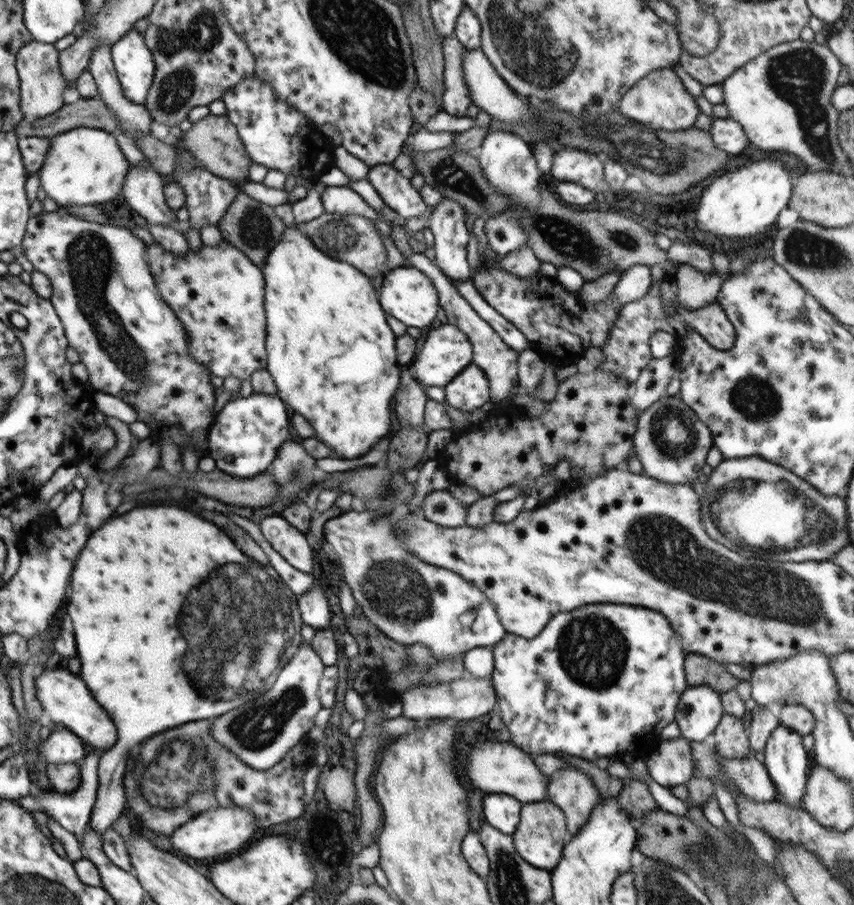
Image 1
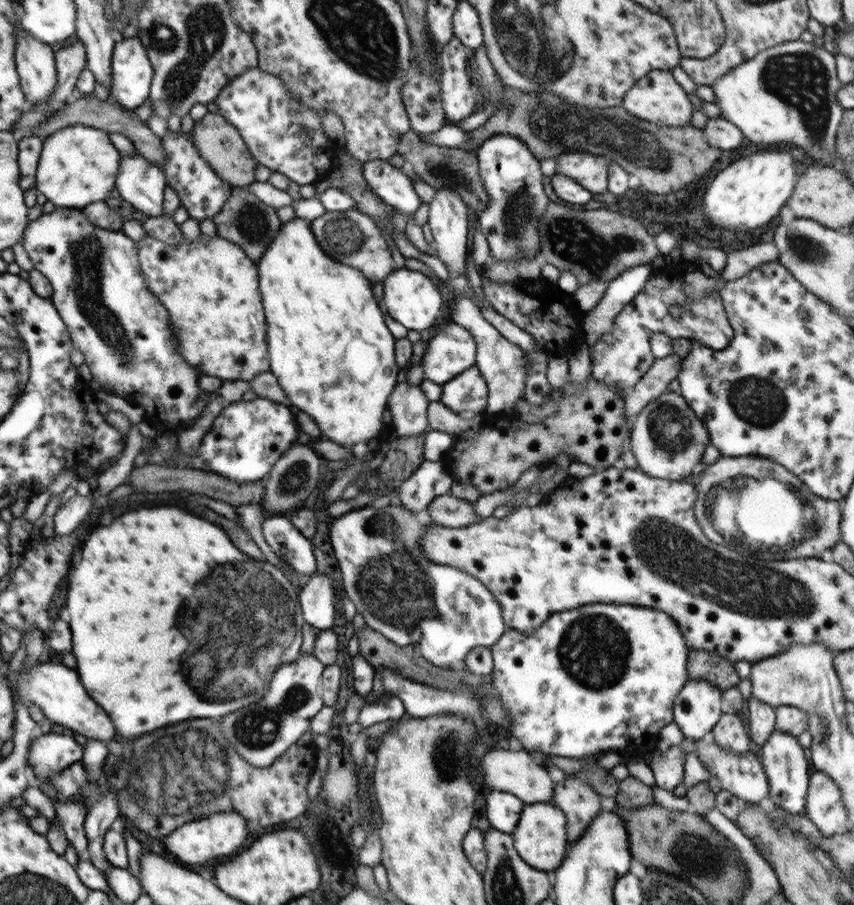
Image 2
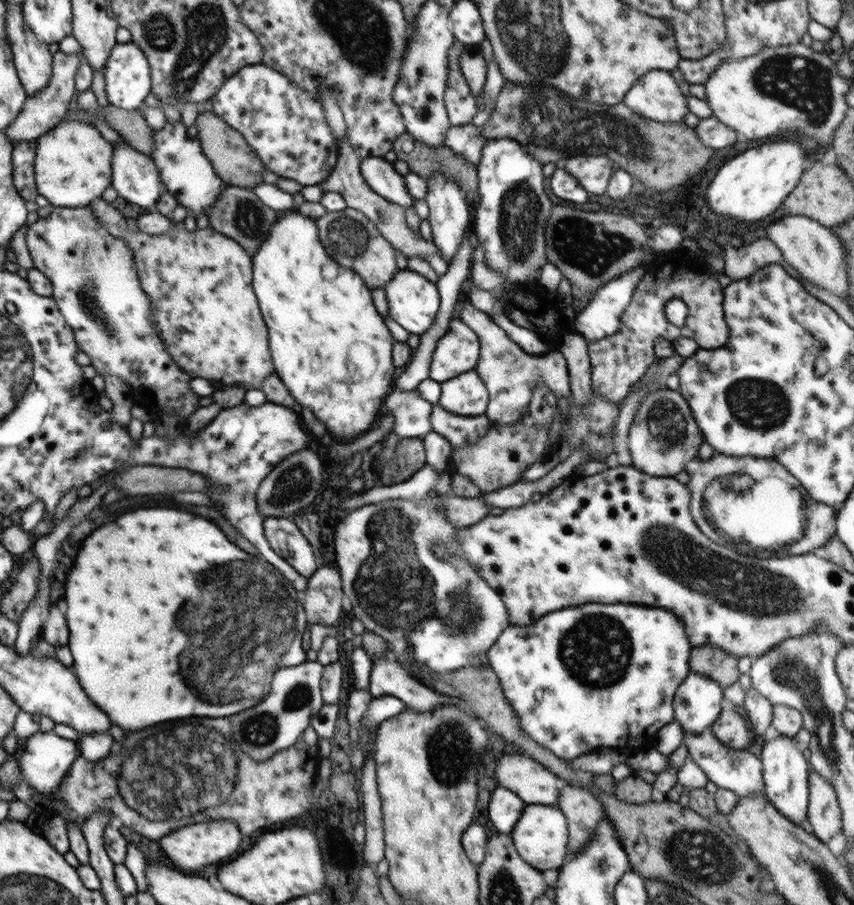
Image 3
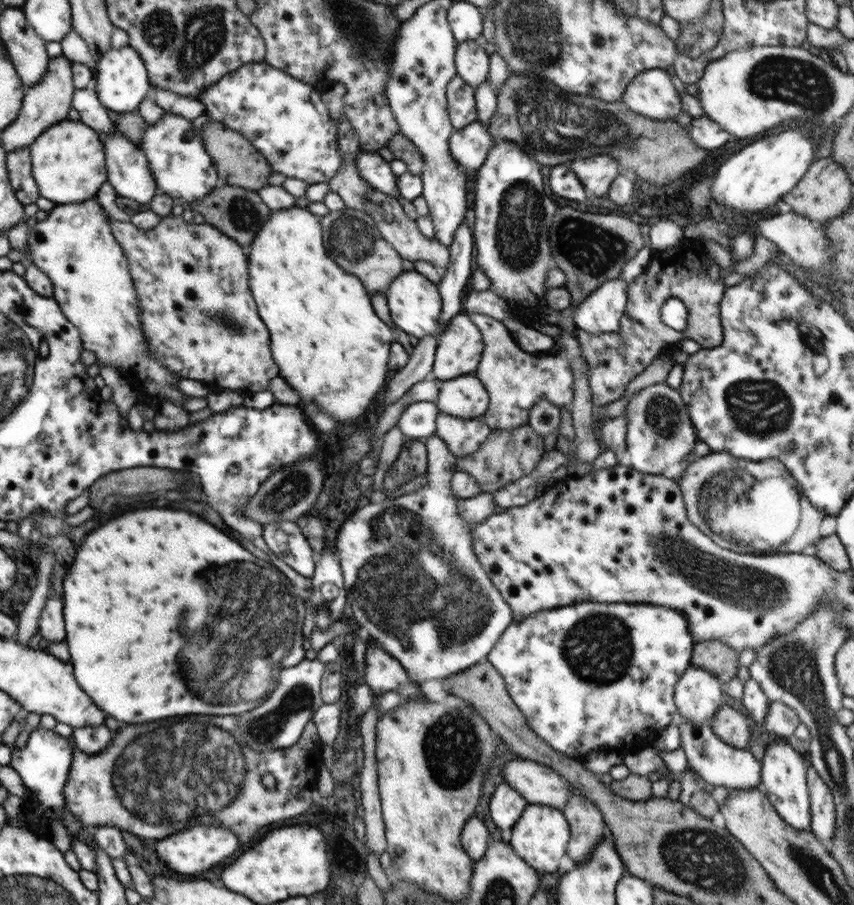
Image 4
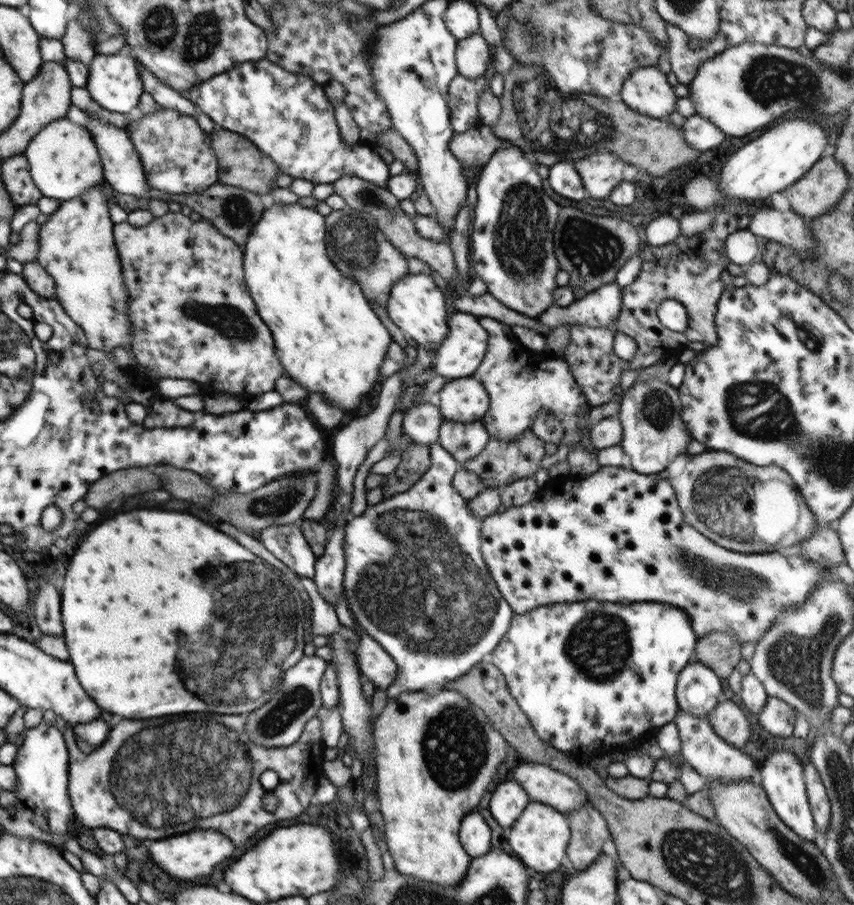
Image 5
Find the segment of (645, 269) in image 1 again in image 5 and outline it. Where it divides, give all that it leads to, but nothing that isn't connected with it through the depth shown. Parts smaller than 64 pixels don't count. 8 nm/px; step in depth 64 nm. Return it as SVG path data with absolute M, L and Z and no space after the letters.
M612 281L599 286L584 298L577 299L568 307L552 305L536 320L550 328L570 326L613 326L622 306L621 287Z

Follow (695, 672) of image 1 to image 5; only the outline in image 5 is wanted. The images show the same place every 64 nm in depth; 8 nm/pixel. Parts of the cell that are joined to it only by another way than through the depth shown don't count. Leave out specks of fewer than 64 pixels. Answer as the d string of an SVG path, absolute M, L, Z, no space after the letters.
M711 632L698 638L694 659L711 668L720 678L728 678L729 674L740 662L741 643L729 632Z

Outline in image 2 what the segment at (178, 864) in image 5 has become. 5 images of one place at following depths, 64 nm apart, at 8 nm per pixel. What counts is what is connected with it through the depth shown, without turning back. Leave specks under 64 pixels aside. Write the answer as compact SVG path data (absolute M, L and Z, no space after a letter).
M232 811L209 814L207 817L187 822L174 830L164 842L178 861L190 867L190 864L204 864L208 860L226 858L226 854L228 856L236 854L242 848L246 836L248 836L247 820L241 814Z

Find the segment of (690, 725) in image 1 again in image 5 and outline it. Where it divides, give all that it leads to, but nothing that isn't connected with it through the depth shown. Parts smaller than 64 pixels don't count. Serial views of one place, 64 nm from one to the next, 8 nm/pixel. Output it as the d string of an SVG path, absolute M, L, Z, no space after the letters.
M693 659L680 672L675 688L679 708L692 716L706 718L722 698L722 682L711 669Z

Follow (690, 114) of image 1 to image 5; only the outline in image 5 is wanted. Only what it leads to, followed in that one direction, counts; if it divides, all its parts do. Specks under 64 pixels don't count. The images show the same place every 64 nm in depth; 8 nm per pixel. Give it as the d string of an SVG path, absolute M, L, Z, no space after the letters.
M641 66L624 81L618 98L636 113L666 119L676 111L678 97L658 66Z

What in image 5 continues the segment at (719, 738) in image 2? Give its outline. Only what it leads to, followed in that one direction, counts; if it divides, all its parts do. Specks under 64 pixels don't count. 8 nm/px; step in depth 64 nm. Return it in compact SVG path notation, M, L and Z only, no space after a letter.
M722 701L706 717L714 733L726 743L743 750L750 738L750 726L746 714L733 701Z

